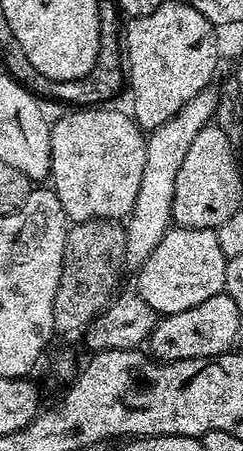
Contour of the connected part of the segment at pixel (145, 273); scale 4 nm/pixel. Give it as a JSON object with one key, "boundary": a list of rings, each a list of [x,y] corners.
{"boundary":[[[172,227],[137,270],[135,290],[160,315],[173,315],[223,292],[227,259],[213,228]]]}

